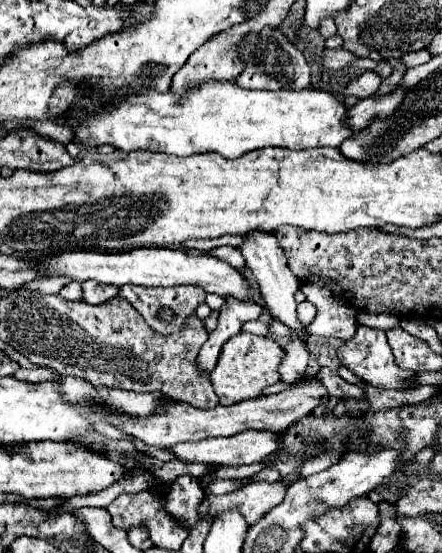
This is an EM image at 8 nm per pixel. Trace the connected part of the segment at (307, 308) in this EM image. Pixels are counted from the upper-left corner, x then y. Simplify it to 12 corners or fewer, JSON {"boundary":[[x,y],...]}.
{"boundary":[[299,303],[299,321],[309,325],[315,319],[315,305]]}

